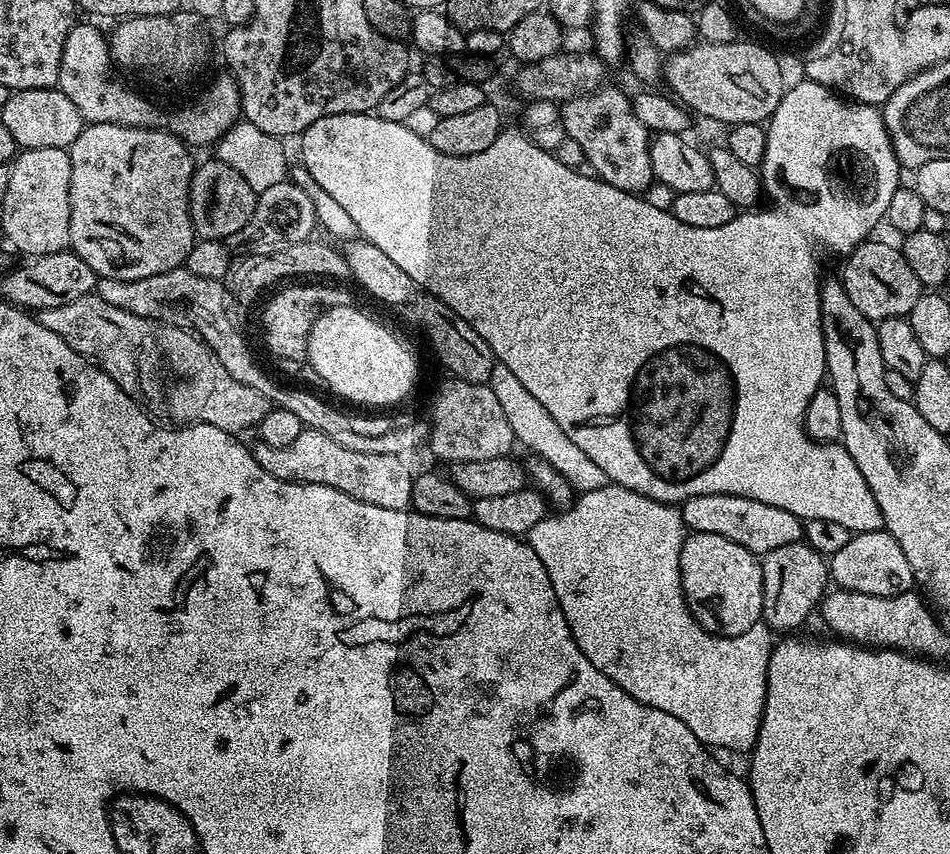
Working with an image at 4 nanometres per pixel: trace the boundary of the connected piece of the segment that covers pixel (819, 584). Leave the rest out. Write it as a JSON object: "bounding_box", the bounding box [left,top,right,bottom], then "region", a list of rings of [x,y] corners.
{"bounding_box":[762,542,830,634],"region":[[[807,542],[778,546],[778,550],[763,553],[762,566],[762,606],[763,623],[776,634],[788,634],[799,624],[808,620],[808,615],[817,611],[830,588],[830,564],[822,554],[818,554]]]}

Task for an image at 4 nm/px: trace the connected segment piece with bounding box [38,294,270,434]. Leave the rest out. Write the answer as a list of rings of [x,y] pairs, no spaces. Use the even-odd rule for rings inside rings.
[[[95,294],[42,310],[38,319],[70,350],[114,378],[116,385],[157,421],[172,426],[209,424],[223,432],[240,434],[243,428],[255,429],[270,410],[270,401],[238,378],[230,378],[216,353],[187,327],[175,328],[163,324],[160,318],[118,310]]]

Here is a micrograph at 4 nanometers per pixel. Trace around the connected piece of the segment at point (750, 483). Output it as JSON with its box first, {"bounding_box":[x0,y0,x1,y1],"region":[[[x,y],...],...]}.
{"bounding_box":[298,78,902,534],"region":[[[800,78],[800,81],[793,88],[791,85],[785,91],[783,98],[780,99],[774,110],[774,114],[767,121],[766,131],[768,134],[766,154],[758,171],[762,181],[763,195],[767,199],[768,196],[772,199],[773,208],[761,207],[759,210],[741,211],[730,222],[726,222],[726,226],[714,226],[711,230],[702,230],[702,226],[686,226],[686,222],[678,222],[678,218],[674,218],[671,211],[658,210],[657,207],[652,206],[643,195],[618,190],[618,186],[610,186],[605,180],[596,176],[587,177],[581,170],[570,166],[562,166],[562,162],[558,162],[555,154],[540,149],[532,141],[531,135],[525,134],[523,131],[520,131],[520,133],[502,130],[498,134],[498,138],[494,138],[494,146],[482,150],[482,154],[447,156],[438,150],[434,150],[434,146],[427,138],[414,134],[413,130],[408,130],[404,123],[386,122],[382,117],[375,114],[355,112],[354,114],[338,114],[337,116],[318,118],[318,122],[314,122],[305,132],[300,133],[298,143],[300,143],[300,156],[304,159],[301,160],[302,167],[310,170],[310,178],[314,178],[318,182],[318,186],[322,186],[322,189],[326,190],[326,194],[330,194],[334,198],[334,202],[338,202],[342,206],[342,210],[346,210],[350,214],[350,218],[354,220],[360,231],[360,236],[373,243],[374,246],[378,246],[379,250],[382,250],[399,269],[404,270],[413,279],[417,289],[423,290],[427,295],[435,296],[446,306],[450,306],[450,310],[454,310],[454,314],[458,314],[458,318],[470,322],[470,326],[474,326],[474,330],[478,330],[482,342],[486,342],[490,346],[493,357],[502,366],[506,366],[506,370],[512,371],[518,377],[518,382],[522,382],[522,386],[526,386],[526,390],[530,390],[530,394],[534,394],[534,398],[538,398],[538,402],[542,402],[544,409],[550,413],[550,418],[554,418],[555,422],[558,422],[562,432],[608,476],[611,483],[673,506],[683,505],[684,501],[702,494],[730,494],[742,498],[754,498],[754,502],[766,502],[766,506],[778,506],[778,510],[786,510],[790,514],[794,514],[801,522],[814,518],[827,518],[838,522],[841,526],[846,526],[846,530],[850,530],[854,534],[857,532],[878,532],[884,528],[882,510],[878,510],[878,502],[874,502],[874,494],[870,490],[870,486],[866,486],[866,478],[862,478],[862,470],[858,470],[858,466],[854,466],[854,458],[850,458],[850,454],[844,449],[843,443],[820,444],[808,437],[804,430],[804,411],[810,402],[810,398],[814,398],[814,394],[826,380],[824,335],[822,334],[822,314],[820,313],[822,275],[820,276],[820,264],[816,261],[816,254],[817,252],[850,253],[875,233],[872,231],[875,230],[876,223],[879,220],[881,223],[887,217],[890,198],[894,198],[896,191],[902,187],[902,180],[900,180],[902,165],[894,154],[894,146],[890,142],[890,134],[886,130],[884,117],[879,107],[853,102],[851,99],[837,94],[825,84],[819,84],[807,78]]]}

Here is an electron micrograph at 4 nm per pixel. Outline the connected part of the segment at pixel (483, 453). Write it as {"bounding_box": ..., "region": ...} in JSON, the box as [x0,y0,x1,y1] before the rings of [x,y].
{"bounding_box":[430,378,514,462],"region":[[[448,378],[432,400],[430,419],[430,445],[440,460],[447,462],[478,462],[482,458],[498,458],[513,450],[514,437],[498,398],[487,384],[471,384],[465,380]]]}

